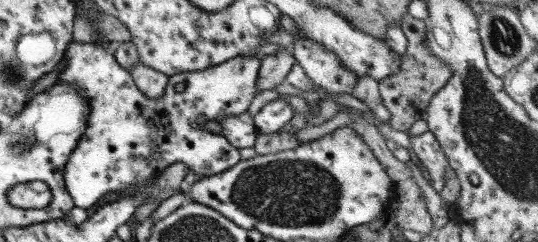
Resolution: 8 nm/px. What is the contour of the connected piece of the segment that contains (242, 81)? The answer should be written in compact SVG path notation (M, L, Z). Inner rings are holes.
M70 41L67 44L66 50L64 51L64 69L60 74L57 75L57 82L63 82L64 84L69 84L72 88L77 89L77 93L88 103L88 116L86 119L86 126L83 130L82 136L78 139L74 150L67 156L65 167L63 170L63 181L65 187L67 188L67 193L70 195L70 199L74 204L74 207L88 209L93 204L96 204L104 194L108 192L118 192L118 190L126 190L128 186L130 188L136 188L140 184L144 184L144 179L146 178L157 178L158 175L162 173L164 168L172 164L173 162L182 162L189 172L192 174L203 174L203 176L212 176L223 172L227 168L232 168L234 164L239 161L238 149L234 148L222 135L217 133L212 133L204 129L203 125L209 120L221 119L224 115L234 116L246 111L248 104L252 100L256 92L256 79L258 75L258 67L260 67L261 58L244 58L244 56L235 57L231 60L226 60L225 63L215 65L214 67L209 67L206 69L200 69L198 71L182 72L176 75L168 77L164 92L162 96L158 98L149 98L144 96L137 88L134 86L133 80L129 73L126 73L112 57L112 49L106 49L102 46L98 46L94 42L92 43L77 43L76 41ZM175 84L182 84L183 90L181 92L176 92L174 89Z

